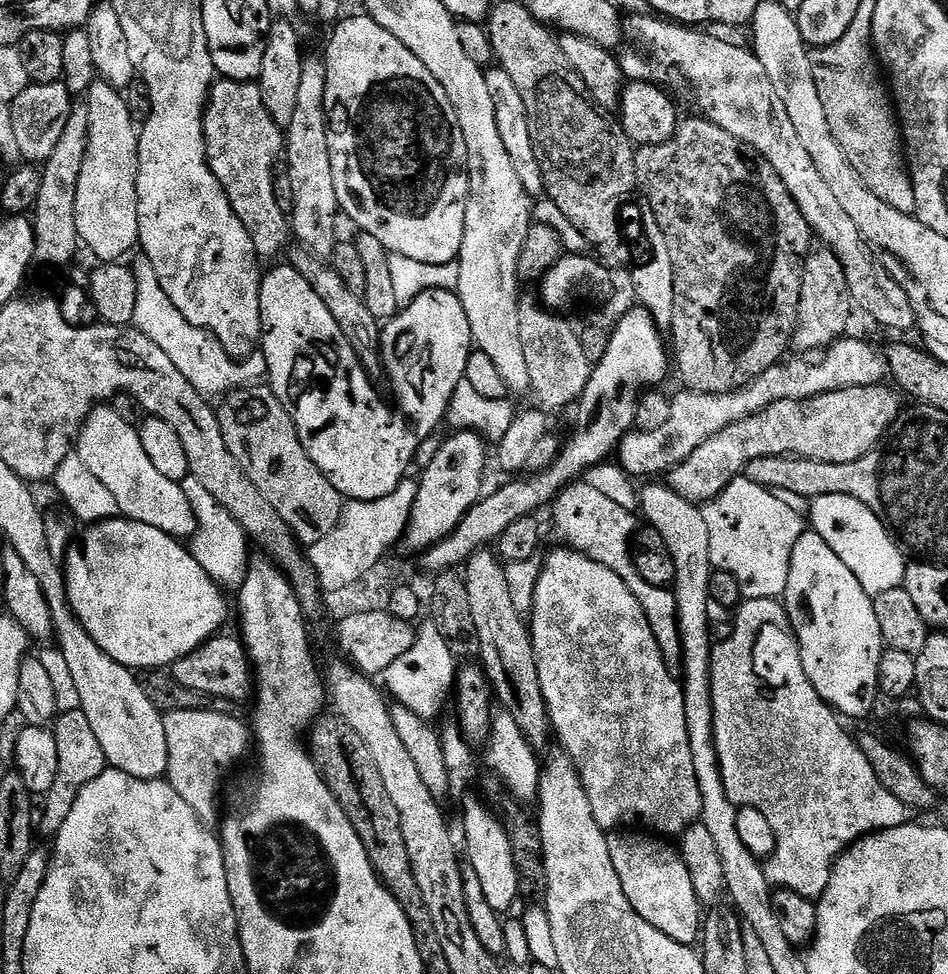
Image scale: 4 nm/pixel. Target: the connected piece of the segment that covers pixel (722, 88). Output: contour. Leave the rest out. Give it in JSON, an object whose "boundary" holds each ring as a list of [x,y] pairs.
{"boundary":[[[652,14],[629,15],[626,20],[626,36],[641,49],[628,48],[624,53],[619,53],[620,69],[623,70],[625,77],[629,81],[646,80],[664,86],[667,85],[667,80],[681,76],[688,83],[697,106],[701,108],[699,111],[707,120],[722,126],[726,134],[734,134],[734,138],[741,140],[749,150],[776,171],[778,178],[782,180],[782,186],[786,188],[802,218],[808,223],[811,235],[815,239],[817,236],[824,243],[821,245],[835,254],[848,287],[851,303],[853,300],[874,323],[881,324],[884,328],[893,328],[896,332],[908,332],[912,327],[915,329],[918,324],[918,312],[912,309],[903,286],[876,261],[877,253],[865,240],[858,226],[854,226],[852,219],[843,212],[842,206],[834,198],[834,193],[830,191],[830,186],[822,182],[822,174],[818,174],[818,166],[814,166],[810,154],[806,154],[798,134],[794,134],[794,126],[790,126],[790,118],[786,118],[786,114],[780,108],[780,103],[776,100],[774,90],[770,86],[770,78],[766,78],[766,70],[762,70],[762,62],[758,62],[755,51],[745,45],[730,46],[720,39],[710,38],[699,27],[683,26],[667,18],[657,18]]]}

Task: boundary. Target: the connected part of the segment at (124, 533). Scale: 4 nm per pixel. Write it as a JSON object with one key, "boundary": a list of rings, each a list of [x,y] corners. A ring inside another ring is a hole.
{"boundary":[[[113,518],[103,520],[100,524],[90,524],[83,529],[81,536],[78,534],[71,537],[71,541],[62,556],[62,571],[66,590],[68,591],[68,604],[74,610],[74,614],[80,619],[80,625],[98,642],[98,646],[110,658],[114,658],[120,664],[133,670],[164,670],[181,660],[186,654],[190,654],[198,646],[202,646],[206,641],[212,639],[221,631],[224,619],[228,616],[228,604],[224,601],[225,593],[214,581],[211,580],[204,570],[197,564],[191,551],[184,548],[179,539],[154,526],[146,526],[146,522],[134,522],[127,518]]]}

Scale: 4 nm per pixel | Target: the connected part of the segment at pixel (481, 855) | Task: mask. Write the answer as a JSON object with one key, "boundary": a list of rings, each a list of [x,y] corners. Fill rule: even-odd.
{"boundary":[[[468,797],[463,806],[464,838],[466,840],[467,865],[475,872],[486,902],[498,914],[504,914],[514,902],[519,899],[520,883],[517,880],[517,871],[513,864],[513,851],[510,850],[509,836],[504,830],[499,817],[491,809],[474,797]]]}

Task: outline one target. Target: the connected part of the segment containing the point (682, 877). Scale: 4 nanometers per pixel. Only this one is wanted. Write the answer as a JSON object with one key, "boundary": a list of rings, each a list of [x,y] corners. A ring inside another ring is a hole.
{"boundary":[[[612,830],[607,833],[607,838],[610,862],[614,862],[614,870],[618,870],[618,878],[630,906],[634,906],[637,914],[646,918],[646,922],[650,922],[654,930],[662,930],[666,938],[674,938],[674,942],[679,944],[695,945],[702,936],[702,905],[694,894],[694,882],[690,882],[686,862],[682,862],[679,851],[673,845],[671,848],[667,839],[657,838],[640,830]]]}

